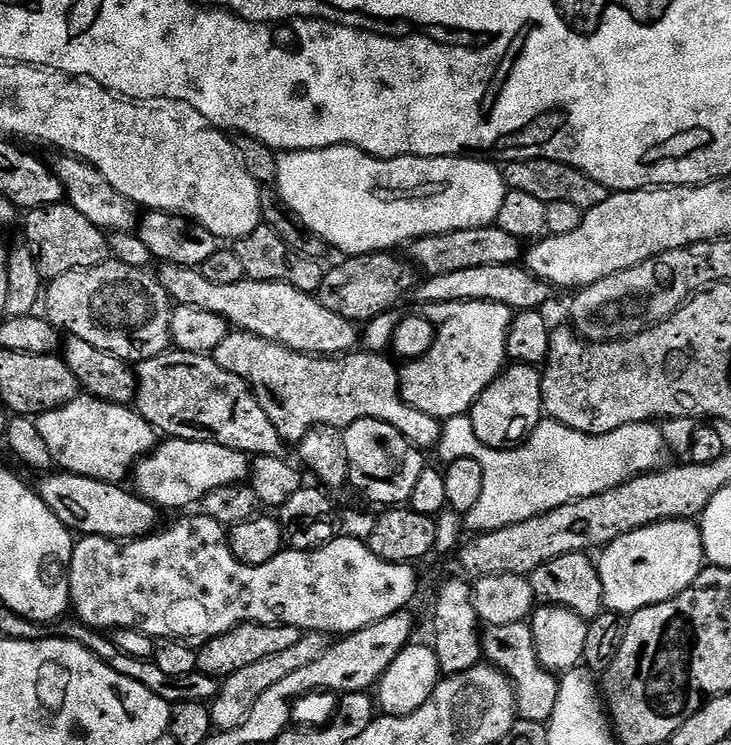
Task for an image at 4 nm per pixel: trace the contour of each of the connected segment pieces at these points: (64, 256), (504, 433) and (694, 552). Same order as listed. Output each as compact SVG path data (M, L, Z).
M65 202L33 208L24 220L24 236L28 249L38 262L38 270L50 282L62 274L70 274L70 270L82 270L90 266L98 266L112 256L112 248L108 244L108 236L104 229L94 226L90 218L85 218Z
M513 363L505 367L500 375L482 390L482 394L473 402L470 415L474 434L478 442L487 448L503 448L519 445L531 436L544 416L542 402L542 372L539 367L530 364Z
M691 519L664 520L661 524L651 524L634 530L603 549L598 556L598 567L604 591L604 607L609 612L631 614L646 606L654 606L682 594L698 578L700 571L706 567L704 547L700 529Z

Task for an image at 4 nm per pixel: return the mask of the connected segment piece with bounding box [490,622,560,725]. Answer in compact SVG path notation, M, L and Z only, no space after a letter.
M531 623L498 626L491 629L490 635L492 635L491 663L511 680L513 688L516 689L519 719L529 719L530 722L547 725L552 718L554 706L558 702L560 681L553 673L540 665L540 659L532 641Z

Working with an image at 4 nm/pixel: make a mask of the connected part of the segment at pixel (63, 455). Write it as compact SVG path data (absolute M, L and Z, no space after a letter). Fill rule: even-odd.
M87 394L77 395L76 399L60 408L41 412L39 416L35 417L35 421L38 426L38 434L42 434L46 447L50 450L53 465L59 466L63 471L73 472L75 476L85 476L95 480L124 482L127 476L129 479L133 465L147 456L158 444L156 429L150 422L146 422L146 418L140 416L135 407L113 404L111 400L99 400L97 396Z

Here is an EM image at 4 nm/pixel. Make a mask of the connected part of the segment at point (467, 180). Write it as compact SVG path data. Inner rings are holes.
M330 146L318 150L302 150L301 152L285 152L276 161L278 174L274 185L280 197L284 199L284 206L292 211L293 216L318 238L322 238L329 249L336 248L345 257L350 256L371 256L374 252L387 252L396 250L396 247L407 245L413 240L420 240L423 236L433 236L454 230L470 230L471 228L487 228L495 225L498 218L498 209L502 206L502 198L506 198L509 187L504 183L504 173L493 161L487 158L473 158L471 155L463 156L399 156L383 160L377 156L366 154L357 148L342 146Z

